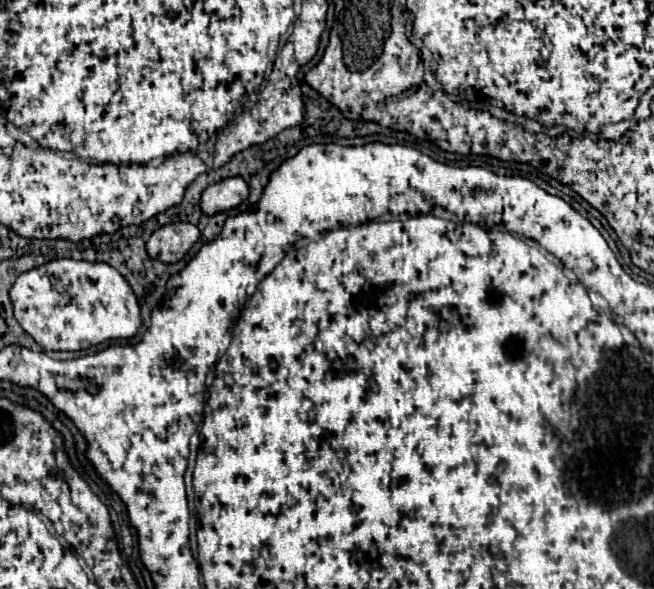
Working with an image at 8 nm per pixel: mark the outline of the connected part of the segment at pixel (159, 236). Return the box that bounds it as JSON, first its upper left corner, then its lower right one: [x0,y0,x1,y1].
[146,222,200,262]

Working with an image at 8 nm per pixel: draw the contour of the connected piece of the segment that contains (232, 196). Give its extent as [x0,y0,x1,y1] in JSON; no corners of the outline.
[200,176,248,216]

